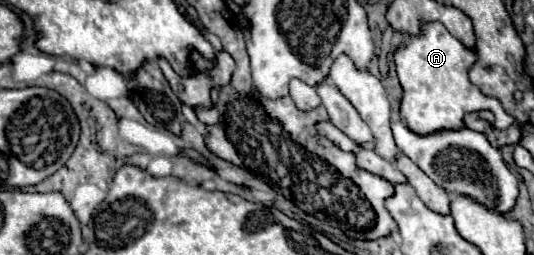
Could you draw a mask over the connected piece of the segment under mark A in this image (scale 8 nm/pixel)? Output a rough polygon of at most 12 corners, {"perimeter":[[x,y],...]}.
{"perimeter":[[423,22],[393,56],[401,118],[419,136],[465,128],[465,114],[513,118],[469,70],[477,54]]}

